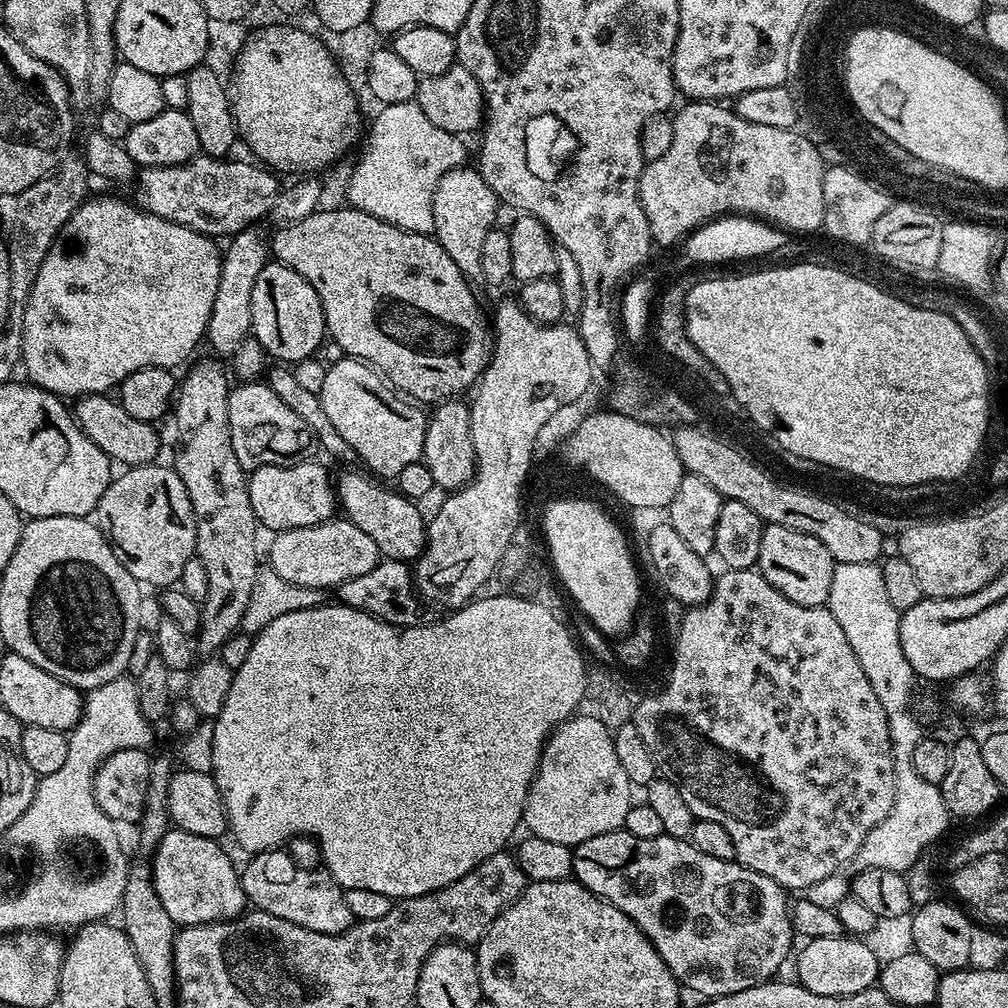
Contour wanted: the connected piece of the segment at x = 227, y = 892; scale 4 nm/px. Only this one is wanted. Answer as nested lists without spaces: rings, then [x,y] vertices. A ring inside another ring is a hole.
[[[173,827],[156,848],[150,860],[154,890],[176,926],[235,920],[245,911],[238,864],[236,868],[220,843],[219,839],[202,838],[202,834],[190,834]]]

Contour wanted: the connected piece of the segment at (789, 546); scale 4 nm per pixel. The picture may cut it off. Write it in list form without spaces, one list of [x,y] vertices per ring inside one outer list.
[[[764,524],[761,538],[761,550],[757,556],[758,571],[778,590],[778,594],[786,594],[790,602],[798,602],[798,606],[814,606],[823,608],[827,605],[830,586],[834,582],[834,570],[837,562],[826,546],[816,537],[790,530],[790,526]]]

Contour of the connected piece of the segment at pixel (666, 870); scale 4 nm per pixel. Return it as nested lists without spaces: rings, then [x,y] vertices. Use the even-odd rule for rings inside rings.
[[[623,830],[598,834],[598,838],[586,838],[586,842],[575,845],[572,853],[572,876],[583,888],[590,890],[600,899],[618,906],[618,910],[622,910],[622,914],[629,916],[644,931],[644,935],[648,937],[649,942],[658,950],[662,962],[666,962],[668,969],[676,975],[677,981],[687,991],[689,988],[690,991],[697,992],[700,998],[738,994],[742,990],[750,990],[759,984],[769,983],[779,973],[776,971],[783,966],[788,951],[790,951],[789,956],[793,951],[792,910],[790,899],[788,900],[789,893],[785,888],[778,882],[766,878],[766,874],[758,874],[736,860],[710,858],[710,854],[702,854],[688,840],[679,840],[673,836],[665,835],[658,838],[634,838],[634,834]]]

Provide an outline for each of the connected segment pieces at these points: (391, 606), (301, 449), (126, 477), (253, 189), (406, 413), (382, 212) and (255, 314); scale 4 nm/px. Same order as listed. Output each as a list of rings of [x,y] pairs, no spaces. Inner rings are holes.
[[[381,559],[366,574],[350,578],[335,589],[335,599],[359,612],[369,612],[374,618],[386,621],[399,628],[417,628],[423,624],[435,624],[438,619],[437,605],[424,599],[416,590],[414,572],[405,561]]]
[[[261,382],[237,383],[229,394],[230,438],[238,462],[245,470],[262,466],[303,464],[317,447],[314,428],[275,392]]]
[[[160,462],[128,466],[121,472],[124,473],[121,476],[119,473],[113,479],[106,494],[102,494],[98,502],[94,513],[98,527],[114,550],[118,562],[122,562],[122,566],[126,566],[126,570],[130,570],[132,577],[139,580],[141,585],[175,585],[182,574],[182,566],[186,566],[186,562],[193,559],[196,550],[195,516],[186,486],[182,484],[172,466],[163,468]]]
[[[197,154],[185,164],[141,167],[136,184],[135,203],[151,216],[186,226],[203,236],[231,238],[255,220],[267,217],[282,191],[277,173],[259,163],[247,164],[229,158]]]
[[[351,358],[329,364],[318,403],[326,410],[335,429],[356,451],[357,461],[364,463],[363,467],[369,473],[380,478],[394,478],[402,474],[403,468],[410,466],[410,462],[423,457],[428,425],[425,409],[398,394],[371,364]],[[376,388],[380,388],[380,396]]]
[[[414,102],[386,104],[372,120],[372,129],[367,129],[364,153],[360,161],[355,162],[353,177],[350,178],[347,203],[353,208],[362,210],[382,222],[390,222],[407,232],[417,232],[423,236],[434,233],[434,210],[432,199],[438,182],[450,170],[461,167],[464,160],[464,144],[459,135],[434,126],[426,114]]]
[[[270,262],[258,274],[258,282],[254,282],[254,290],[250,298],[252,311],[251,335],[264,349],[269,357],[276,360],[289,360],[289,365],[296,365],[300,360],[315,357],[321,351],[326,340],[322,302],[294,269],[285,264]]]

